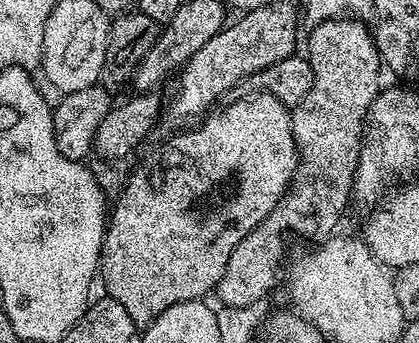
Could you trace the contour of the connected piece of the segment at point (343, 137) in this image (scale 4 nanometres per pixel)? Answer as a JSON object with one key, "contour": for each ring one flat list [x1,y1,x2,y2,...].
{"contour":[[340,17,325,20,323,22,316,22,311,28,311,36,307,39,307,48,305,54,307,59,313,65,313,89,309,89,309,93,305,93,305,97,298,103,291,111,291,128,293,129,293,137,295,144,299,150,299,169,287,192,283,196,281,202,278,203,271,211,269,217,265,217,265,221,261,221,254,227,248,235,241,241,241,245,237,245,237,249,233,249,233,253,229,256,229,265,225,265,225,273,221,273,221,281,216,285,214,294,219,295,219,299,224,303,224,308,238,309,240,307,248,307,254,303,264,302,268,297,267,294,278,285,279,279,281,283,281,271,279,275,279,266,283,263,283,258,287,255,287,242,290,239,308,239,311,245,318,245,325,239,330,239,336,234,335,226,339,223,339,218,343,215,343,210,347,207,347,202,352,202,352,191,354,189,354,177,357,173,359,150,365,142,365,128,368,126,368,115,374,99,379,95,381,84,379,84,379,67,381,71,381,60,379,57,379,50,375,44,375,36,372,28,368,26,364,20,358,17]]}

